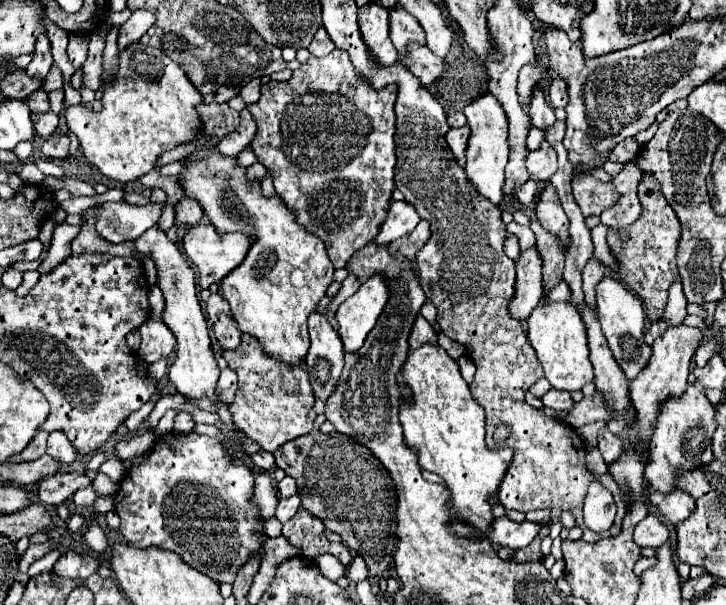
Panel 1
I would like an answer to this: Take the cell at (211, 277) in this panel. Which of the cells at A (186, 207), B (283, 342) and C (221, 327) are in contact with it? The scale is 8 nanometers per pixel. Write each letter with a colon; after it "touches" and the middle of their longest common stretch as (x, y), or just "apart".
A: touches (196, 224)
B: touches (227, 233)
C: apart

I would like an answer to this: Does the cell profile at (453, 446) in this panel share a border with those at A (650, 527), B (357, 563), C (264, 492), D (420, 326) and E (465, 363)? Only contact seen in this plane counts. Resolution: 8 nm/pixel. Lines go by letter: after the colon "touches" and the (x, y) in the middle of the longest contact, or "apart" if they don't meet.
A: apart
B: apart
C: apart
D: touches (422, 345)
E: touches (461, 373)

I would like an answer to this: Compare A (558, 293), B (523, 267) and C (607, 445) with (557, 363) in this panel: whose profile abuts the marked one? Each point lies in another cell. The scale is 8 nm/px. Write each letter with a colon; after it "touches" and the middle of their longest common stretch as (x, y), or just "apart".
A: touches (557, 301)
B: touches (530, 314)
C: apart

